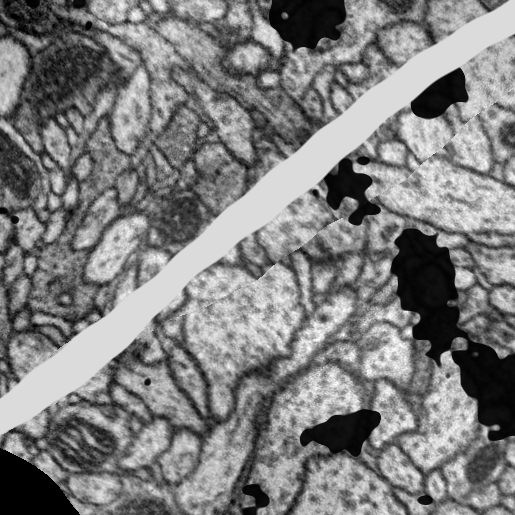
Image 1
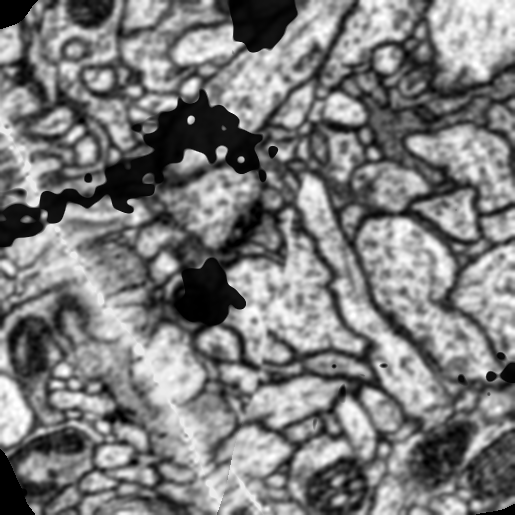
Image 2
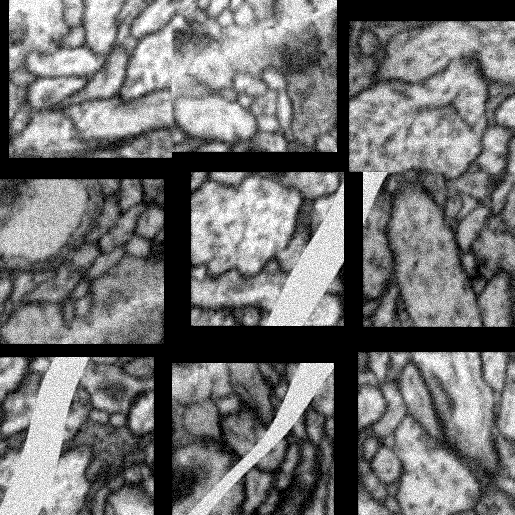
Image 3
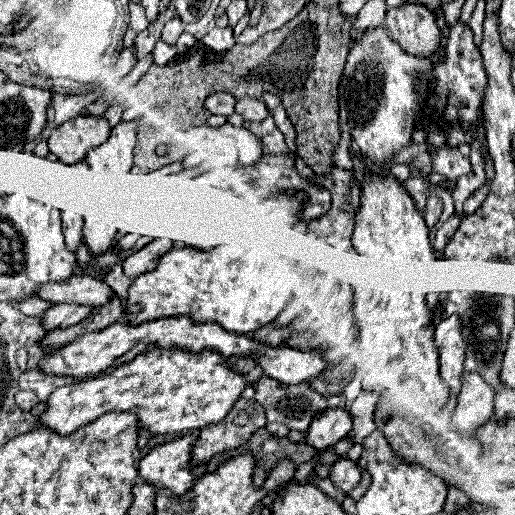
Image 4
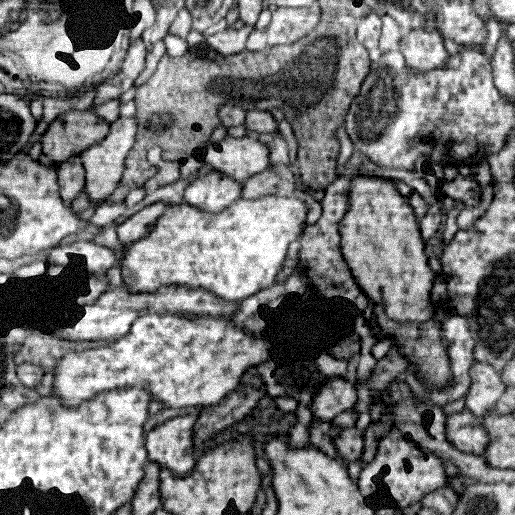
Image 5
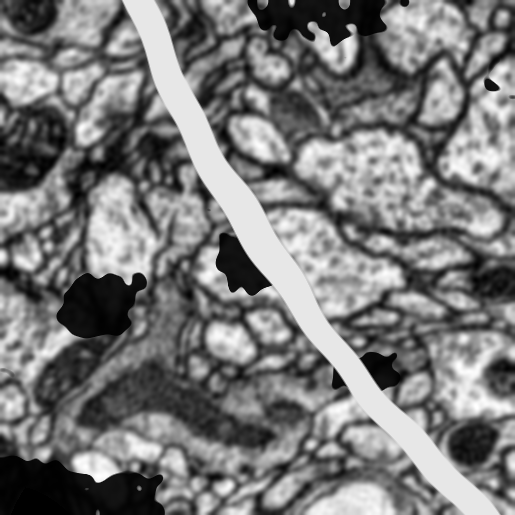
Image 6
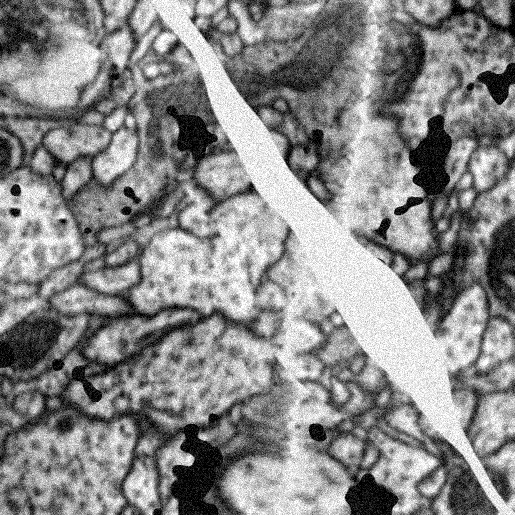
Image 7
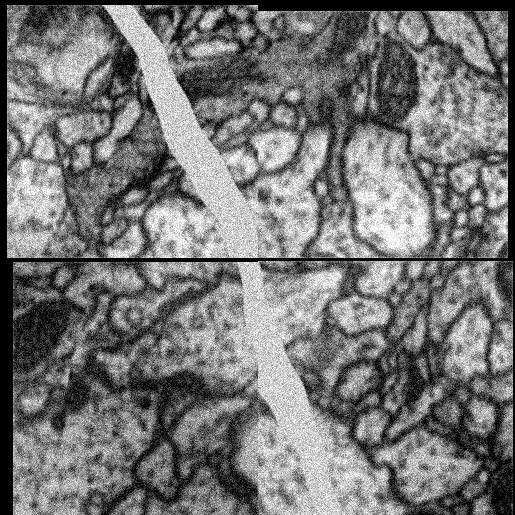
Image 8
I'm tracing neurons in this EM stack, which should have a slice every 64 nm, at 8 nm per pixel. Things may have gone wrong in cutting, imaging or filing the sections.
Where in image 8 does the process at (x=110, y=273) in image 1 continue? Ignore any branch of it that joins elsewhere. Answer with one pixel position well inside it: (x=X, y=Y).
(x=268, y=150)

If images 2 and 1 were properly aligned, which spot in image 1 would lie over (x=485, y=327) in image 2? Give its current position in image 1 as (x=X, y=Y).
(x=301, y=494)

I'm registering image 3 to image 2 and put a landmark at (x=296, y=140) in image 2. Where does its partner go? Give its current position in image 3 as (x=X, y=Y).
(x=379, y=373)

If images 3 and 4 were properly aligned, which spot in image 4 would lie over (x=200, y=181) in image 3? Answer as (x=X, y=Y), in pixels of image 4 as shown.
(x=171, y=249)

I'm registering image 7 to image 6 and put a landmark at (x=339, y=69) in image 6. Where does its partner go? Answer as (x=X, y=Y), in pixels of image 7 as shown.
(x=253, y=468)

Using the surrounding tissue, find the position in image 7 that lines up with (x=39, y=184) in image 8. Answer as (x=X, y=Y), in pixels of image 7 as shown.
(x=33, y=191)

